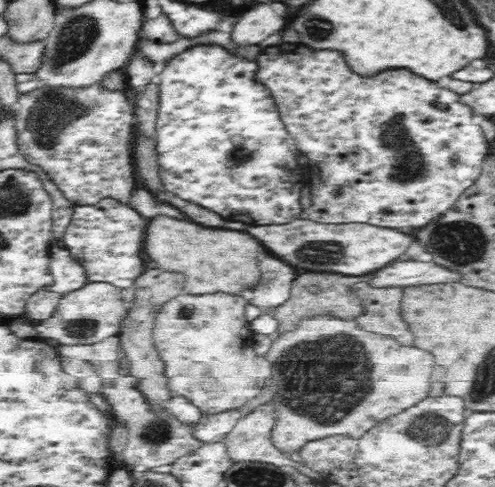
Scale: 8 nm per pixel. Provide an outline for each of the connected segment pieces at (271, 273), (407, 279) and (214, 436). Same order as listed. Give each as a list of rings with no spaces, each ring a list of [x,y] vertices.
[[[268,254],[268,258],[262,260],[264,260],[262,280],[258,288],[249,294],[248,302],[260,308],[272,309],[288,300],[292,280],[296,276],[292,270],[296,269],[272,254]]]
[[[432,260],[396,262],[380,272],[374,272],[368,284],[372,288],[406,288],[406,286],[422,286],[422,284],[446,284],[458,282],[460,275],[434,264]]]
[[[226,412],[224,416],[202,416],[193,430],[194,439],[200,444],[222,443],[233,432],[239,420],[239,412]]]

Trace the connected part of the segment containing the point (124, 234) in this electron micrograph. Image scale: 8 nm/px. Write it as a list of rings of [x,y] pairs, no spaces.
[[[102,198],[96,204],[75,205],[70,224],[58,241],[84,268],[87,280],[113,284],[119,289],[135,288],[135,280],[144,273],[142,252],[146,220],[128,204],[113,198]]]

